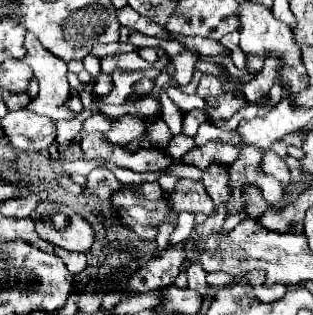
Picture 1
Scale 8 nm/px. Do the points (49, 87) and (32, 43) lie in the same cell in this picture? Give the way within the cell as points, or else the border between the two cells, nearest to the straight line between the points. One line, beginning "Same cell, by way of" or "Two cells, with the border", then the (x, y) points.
Same cell, by way of (43, 64)

